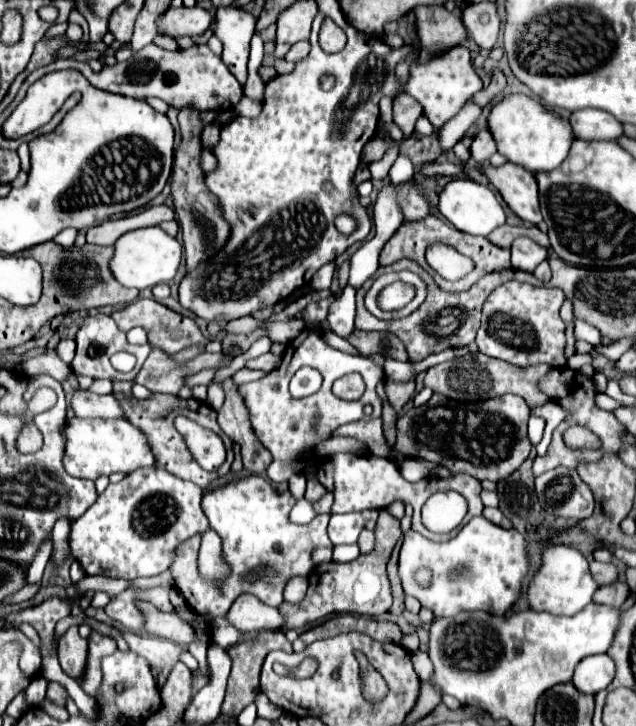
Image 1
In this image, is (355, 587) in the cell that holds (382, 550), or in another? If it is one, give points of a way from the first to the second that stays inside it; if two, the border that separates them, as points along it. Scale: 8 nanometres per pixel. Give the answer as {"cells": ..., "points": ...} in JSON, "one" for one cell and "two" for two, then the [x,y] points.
{"cells":"one","points":[[359,588]]}

